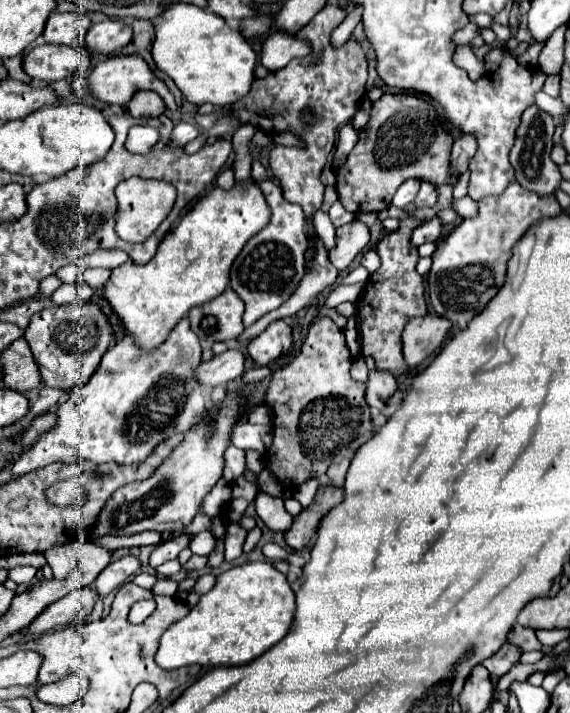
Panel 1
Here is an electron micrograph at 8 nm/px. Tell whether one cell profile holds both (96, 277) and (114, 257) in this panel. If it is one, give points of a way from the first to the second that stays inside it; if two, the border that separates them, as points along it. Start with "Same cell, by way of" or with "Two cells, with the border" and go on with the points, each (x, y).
Two cells, with the border (84, 268), (89, 269), (103, 267), (112, 269)

